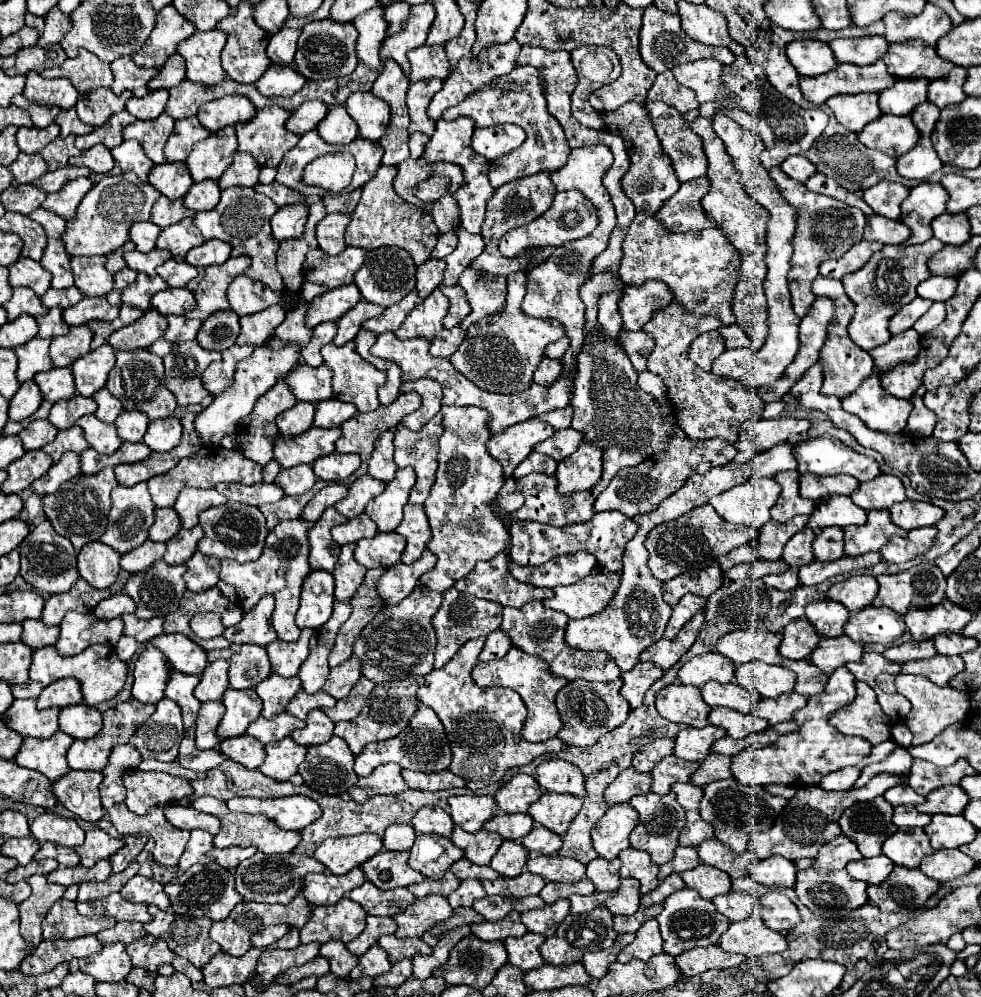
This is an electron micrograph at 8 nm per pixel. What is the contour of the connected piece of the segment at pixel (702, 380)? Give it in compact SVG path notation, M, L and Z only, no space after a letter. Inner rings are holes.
M670 303L664 311L654 315L650 323L646 323L644 331L650 333L656 341L652 355L648 357L648 371L660 375L668 387L668 397L676 413L678 425L690 435L690 439L712 439L722 437L730 443L738 439L738 427L752 417L762 417L764 403L752 393L752 389L744 387L738 379L718 377L714 373L702 371L690 363L686 351L694 337L712 330L718 330L722 323L716 317L694 315L686 311L680 303Z

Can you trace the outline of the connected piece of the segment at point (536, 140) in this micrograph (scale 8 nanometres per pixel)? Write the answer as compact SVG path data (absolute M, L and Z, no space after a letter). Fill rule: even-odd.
M516 65L508 75L498 77L494 85L486 85L484 89L468 95L462 103L448 107L442 113L442 119L454 119L456 115L472 117L476 127L492 127L496 123L514 123L526 131L528 137L522 143L522 147L518 147L518 151L512 151L510 155L498 157L496 161L490 163L490 183L496 189L504 183L516 181L526 175L534 175L540 171L556 171L566 163L570 155L570 147L566 143L560 123L546 109L546 97L544 97L544 87L542 87L538 69L530 65Z

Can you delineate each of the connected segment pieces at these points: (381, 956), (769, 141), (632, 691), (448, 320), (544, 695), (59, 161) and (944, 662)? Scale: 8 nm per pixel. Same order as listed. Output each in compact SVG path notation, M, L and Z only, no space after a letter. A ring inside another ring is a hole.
M372 945L362 957L360 957L360 963L352 969L350 977L352 979L358 979L358 977L364 977L364 975L370 975L370 977L378 977L386 971L390 971L390 961L388 961L388 955L386 951L382 951L380 945Z
M746 55L736 57L736 61L730 67L722 69L722 75L726 75L722 77L726 79L722 83L734 95L734 101L746 113L754 115L758 121L756 133L762 137L766 145L766 149L762 151L762 167L768 171L772 167L782 165L790 155L804 155L828 125L828 115L820 107L802 109L794 105L790 99L786 99L784 95L780 95L778 91L774 91L774 87L768 83L764 75L764 69L752 65Z
M646 661L646 663L636 663L630 671L622 673L622 697L630 703L630 707L640 707L642 705L642 699L644 699L644 693L650 689L650 685L662 677L662 669L656 667L654 663Z
M440 285L440 289L450 299L450 309L448 309L448 315L444 317L442 323L444 323L446 329L452 329L466 319L466 315L470 313L470 305L466 303L466 295L464 295L460 285L454 285L454 287Z
M510 647L510 651L506 653L506 657L502 661L478 663L472 669L472 679L480 687L492 687L492 685L510 687L522 697L522 701L528 709L528 717L526 717L526 723L524 723L524 729L522 729L522 737L526 737L528 741L534 741L534 743L536 741L546 741L550 737L556 737L556 733L562 729L562 721L560 721L558 709L554 705L554 699L556 699L556 693L568 681L564 677L552 675L550 665L544 659L528 655L518 647Z
M68 135L68 137L56 137L50 145L42 149L42 155L48 163L48 169L56 171L60 167L66 167L68 159L74 155L80 155L80 151L74 147L74 137Z
M934 655L932 659L918 659L918 661L908 661L902 665L902 673L914 673L930 679L932 683L938 683L940 687L948 685L950 677L954 677L958 671L964 669L962 657L942 657Z

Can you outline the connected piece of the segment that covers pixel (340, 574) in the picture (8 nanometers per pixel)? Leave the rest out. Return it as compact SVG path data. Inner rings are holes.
M348 543L342 545L336 569L334 569L334 579L336 579L336 589L334 589L334 599L348 603L356 589L360 587L360 583L364 581L364 573L366 569L362 565L358 565L358 561L354 559L354 547L356 543Z

